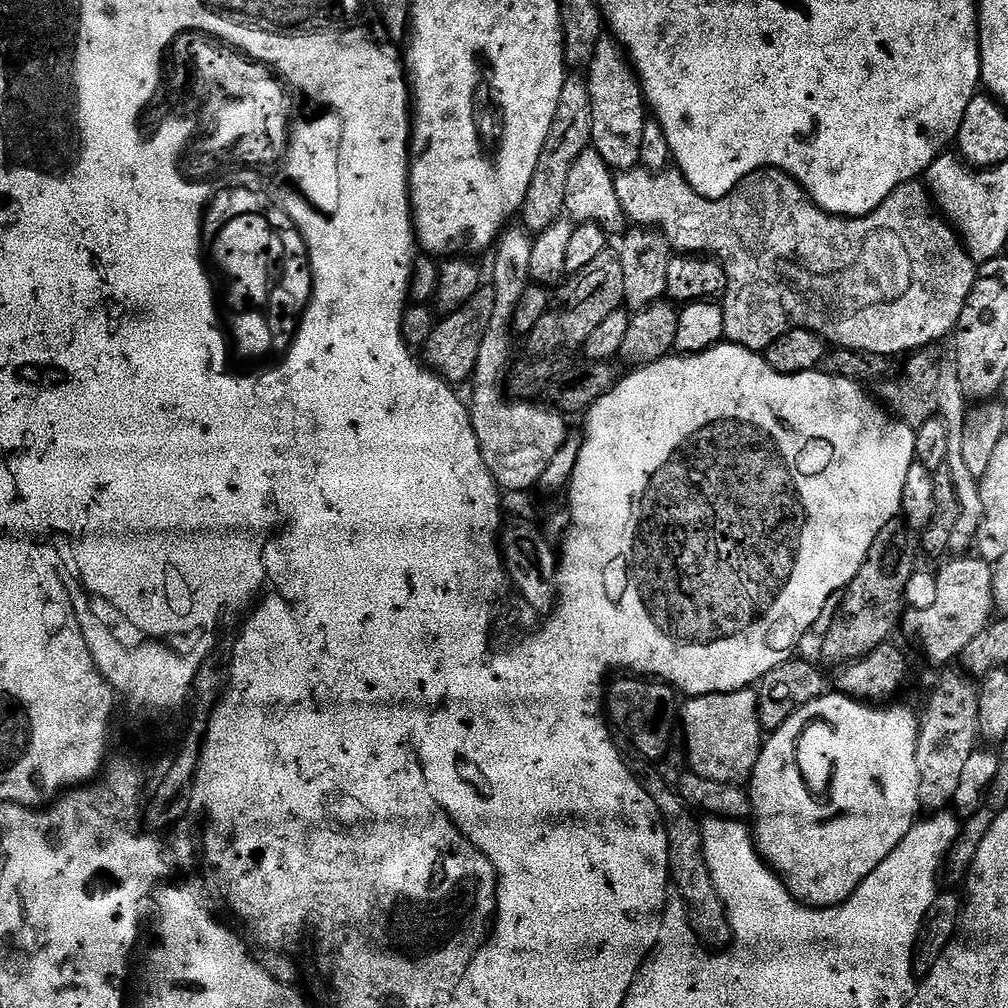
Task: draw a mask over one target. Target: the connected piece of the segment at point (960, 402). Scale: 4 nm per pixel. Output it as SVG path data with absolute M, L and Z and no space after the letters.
M948 366L940 374L940 402L938 405L939 415L948 424L950 430L950 450L948 451L948 463L946 465L947 475L951 476L955 493L958 494L960 503L960 517L954 526L953 533L950 534L949 549L956 554L967 553L973 547L976 532L980 529L980 524L984 521L984 507L982 506L982 494L980 493L980 482L977 476L966 466L966 457L962 454L962 442L964 441L964 418L966 415L966 397L960 378L955 367Z

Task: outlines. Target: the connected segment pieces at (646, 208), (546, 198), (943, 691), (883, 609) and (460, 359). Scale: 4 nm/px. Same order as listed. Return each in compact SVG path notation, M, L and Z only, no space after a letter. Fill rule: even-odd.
M643 166L621 171L616 176L616 189L624 215L633 225L657 229L677 253L707 254L719 261L726 284L728 280L728 293L725 294L724 300L722 299L723 307L728 311L724 317L724 335L731 343L740 344L751 352L763 353L782 334L795 328L808 328L811 332L823 334L831 343L833 340L836 348L862 350L885 358L900 355L903 357L905 354L927 349L932 346L928 344L942 339L943 336L951 337L960 323L960 315L970 298L972 287L976 285L977 261L969 256L956 229L941 215L927 187L920 182L898 186L892 191L890 198L886 198L886 202L882 202L865 216L834 216L831 212L825 212L813 202L812 197L797 180L781 168L760 168L757 172L750 173L738 188L722 200L707 200L697 194L687 178L678 170L648 171Z
M569 75L562 86L562 98L558 98L558 114L554 114L554 126L550 126L550 134L546 134L546 146L542 146L542 158L538 158L538 166L534 170L534 178L530 178L528 197L524 199L522 209L523 223L529 232L535 234L546 230L554 221L565 215L566 181L570 178L572 164L589 148L592 143L592 107L590 106L590 90L588 81L583 75Z
M948 672L937 682L924 716L922 712L916 753L920 775L920 807L928 814L947 809L952 804L954 794L958 794L962 769L970 754L978 751L976 740L981 739L980 689L975 679L960 672Z
M901 522L898 526L888 524L874 540L870 554L866 554L866 562L862 562L858 574L854 574L854 578L844 589L844 601L820 644L821 654L832 666L862 658L878 645L889 643L893 639L892 631L902 624L902 613L905 611L904 591L916 572L918 540L912 536L915 536L913 529Z
M482 284L473 298L470 298L458 310L447 313L442 318L444 320L439 319L435 323L432 333L422 348L422 352L425 363L448 383L459 384L458 382L462 381L465 383L471 379L472 372L476 369L478 349L494 316L496 302L496 291L490 284Z

